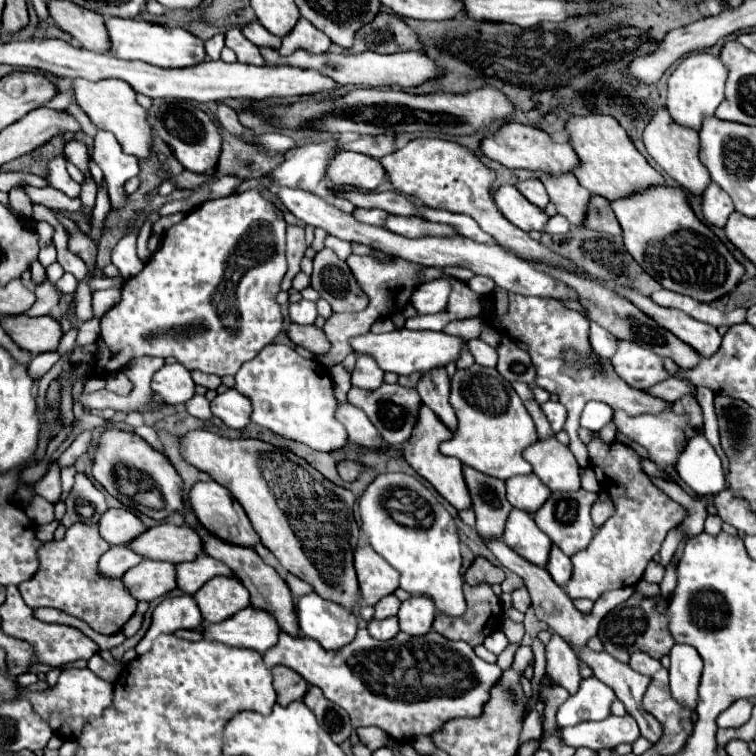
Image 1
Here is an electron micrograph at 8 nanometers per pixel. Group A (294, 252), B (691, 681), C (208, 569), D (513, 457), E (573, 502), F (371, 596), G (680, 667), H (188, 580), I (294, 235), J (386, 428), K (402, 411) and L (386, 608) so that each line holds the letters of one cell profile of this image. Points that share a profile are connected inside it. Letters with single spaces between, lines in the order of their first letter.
A I
B G
C H
D
E
F
J K
L

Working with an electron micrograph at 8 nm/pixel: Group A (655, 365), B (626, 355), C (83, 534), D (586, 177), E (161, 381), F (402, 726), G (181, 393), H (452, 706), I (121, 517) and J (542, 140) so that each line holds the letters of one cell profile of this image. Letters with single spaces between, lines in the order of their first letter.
A B
C
D
E G
F H
I
J

